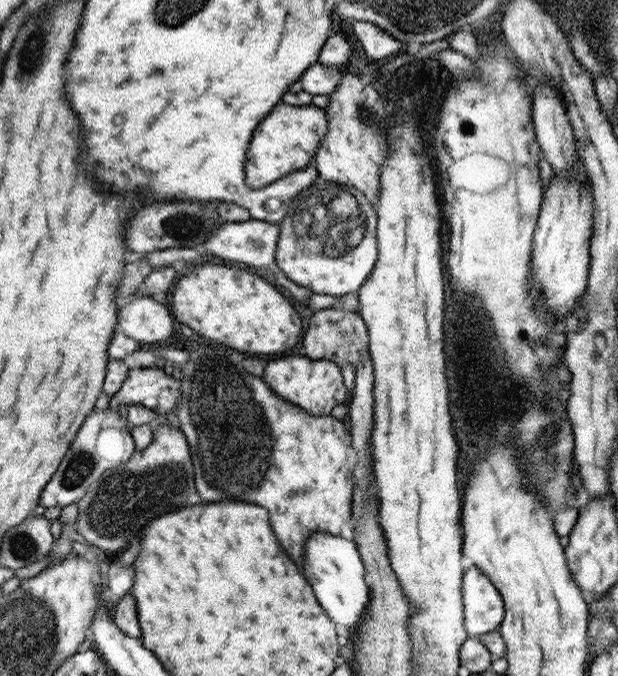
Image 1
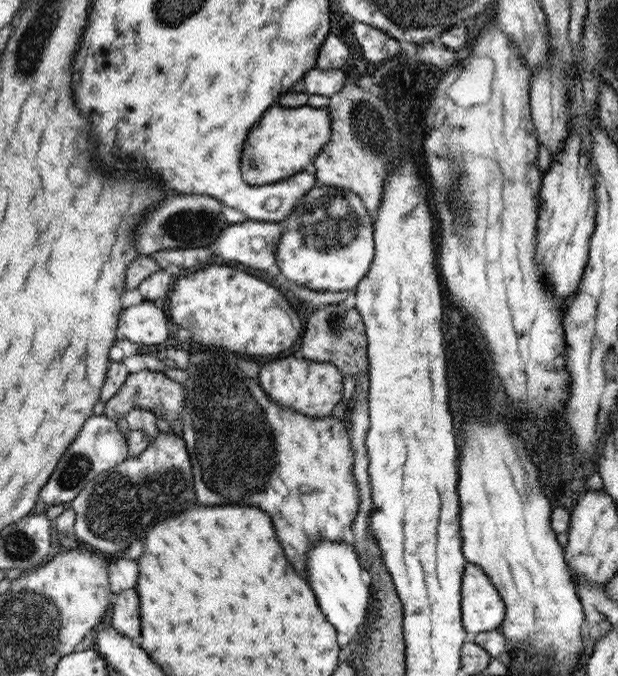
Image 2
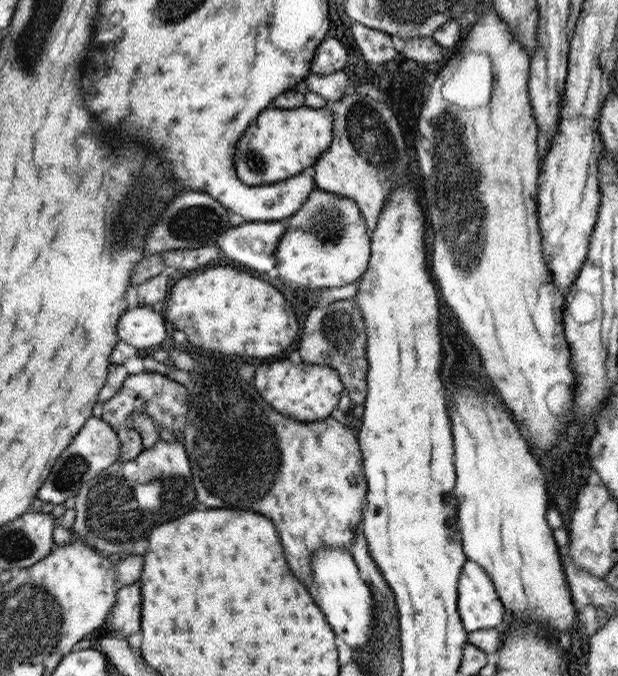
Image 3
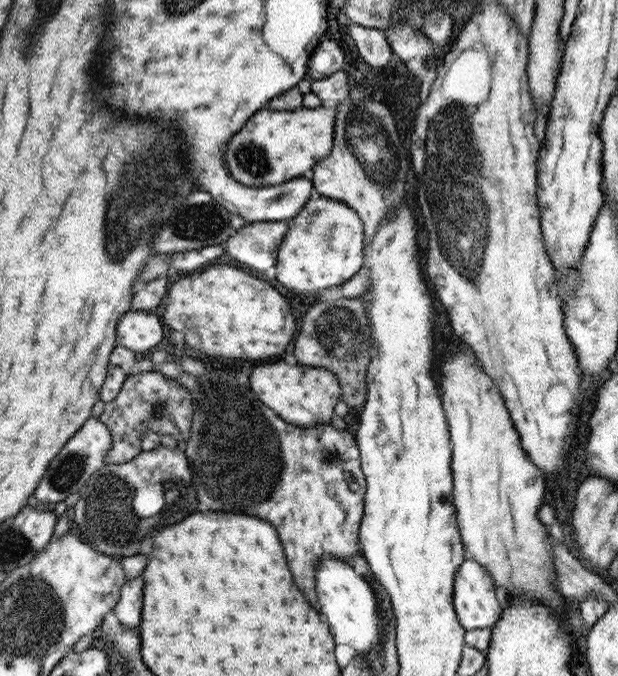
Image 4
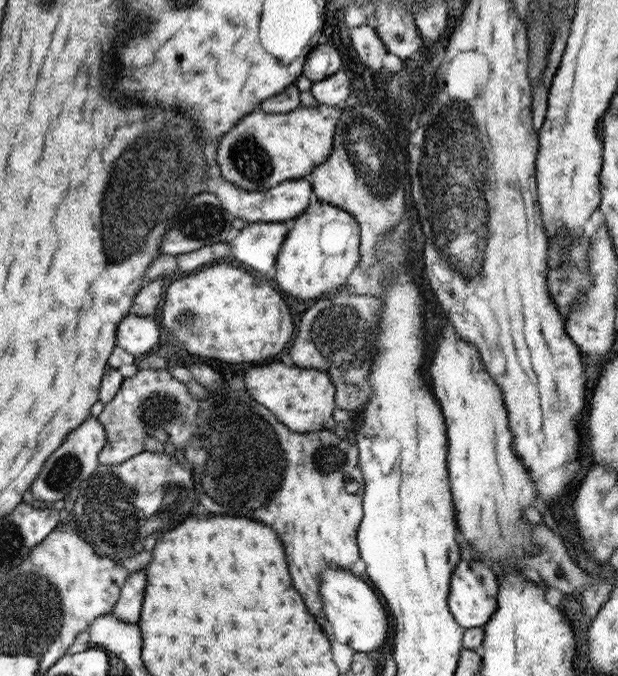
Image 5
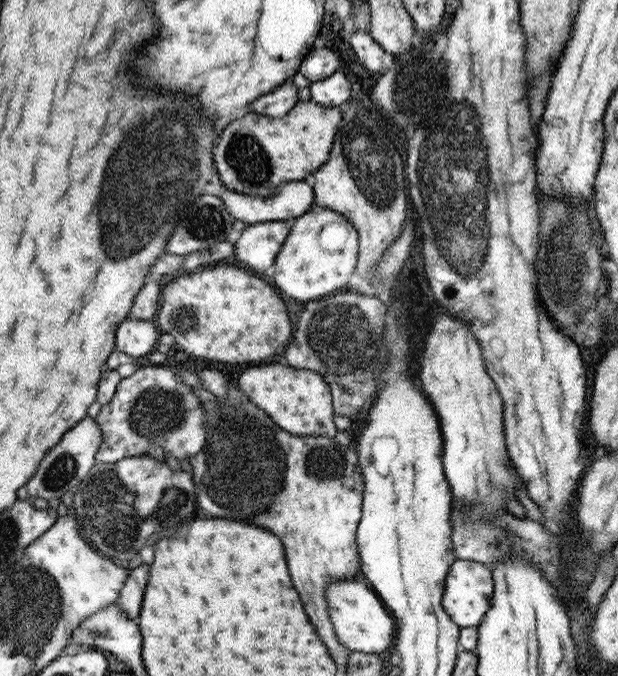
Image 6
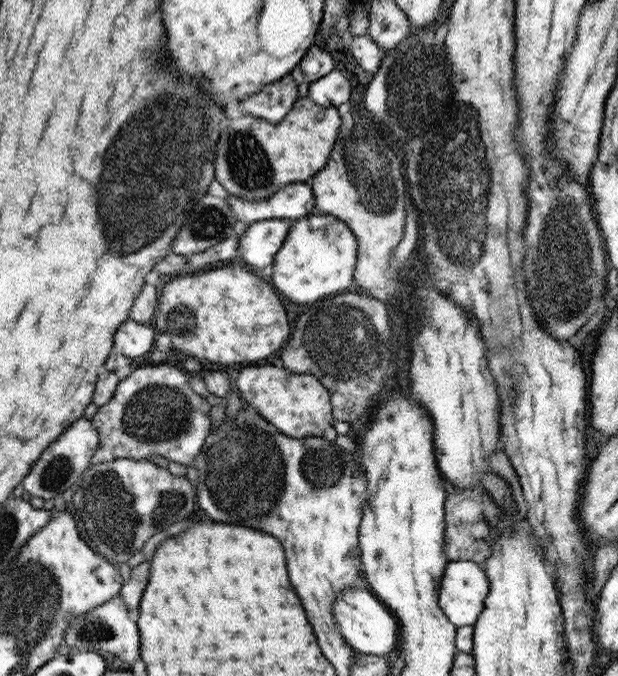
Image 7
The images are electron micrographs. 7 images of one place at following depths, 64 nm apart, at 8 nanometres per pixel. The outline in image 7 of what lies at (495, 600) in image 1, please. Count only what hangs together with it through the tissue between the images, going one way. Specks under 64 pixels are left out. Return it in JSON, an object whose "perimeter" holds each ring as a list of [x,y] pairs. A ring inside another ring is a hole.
{"perimeter":[[[470,560],[450,561],[443,570],[438,605],[454,627],[474,626],[484,610],[488,592],[490,585],[482,565]]]}

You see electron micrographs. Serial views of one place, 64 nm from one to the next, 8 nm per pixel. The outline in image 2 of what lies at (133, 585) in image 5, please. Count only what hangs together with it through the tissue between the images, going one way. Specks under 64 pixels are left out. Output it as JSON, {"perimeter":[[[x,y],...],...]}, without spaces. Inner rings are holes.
{"perimeter":[[[135,587],[116,596],[117,602],[114,602],[114,612],[111,614],[110,624],[128,638],[141,635],[140,632],[140,608],[139,600]]]}

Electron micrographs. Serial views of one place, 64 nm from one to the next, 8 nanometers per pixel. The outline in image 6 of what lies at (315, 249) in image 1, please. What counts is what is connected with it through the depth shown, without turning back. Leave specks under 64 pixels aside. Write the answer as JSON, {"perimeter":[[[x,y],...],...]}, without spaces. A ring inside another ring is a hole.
{"perimeter":[[[314,204],[310,211],[306,214],[293,219],[295,222],[282,243],[282,248],[278,252],[276,258],[276,274],[274,274],[274,284],[290,298],[306,302],[306,300],[314,300],[320,298],[324,294],[330,292],[345,291],[349,287],[350,276],[355,271],[359,254],[359,238],[358,231],[354,225],[343,214],[330,209]]]}

